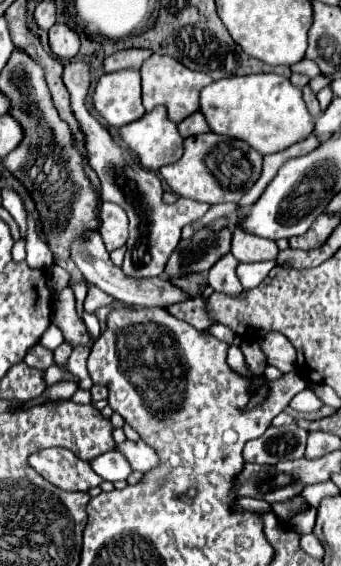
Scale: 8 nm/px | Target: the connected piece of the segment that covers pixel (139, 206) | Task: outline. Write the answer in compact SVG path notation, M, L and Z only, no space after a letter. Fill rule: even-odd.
M85 62L67 64L63 72L63 82L71 94L71 106L75 118L79 120L79 126L83 126L87 138L89 164L99 174L101 180L101 198L105 202L119 204L129 216L129 240L127 240L127 252L123 260L123 272L135 278L161 276L171 250L175 250L181 238L181 228L201 218L207 212L207 208L211 208L211 204L201 204L195 200L177 200L175 204L163 204L161 202L163 188L157 174L141 168L139 162L133 158L133 154L129 154L129 150L125 150L123 146L115 144L109 132L99 124L99 120L87 112L85 108L85 96L89 86L87 64Z

